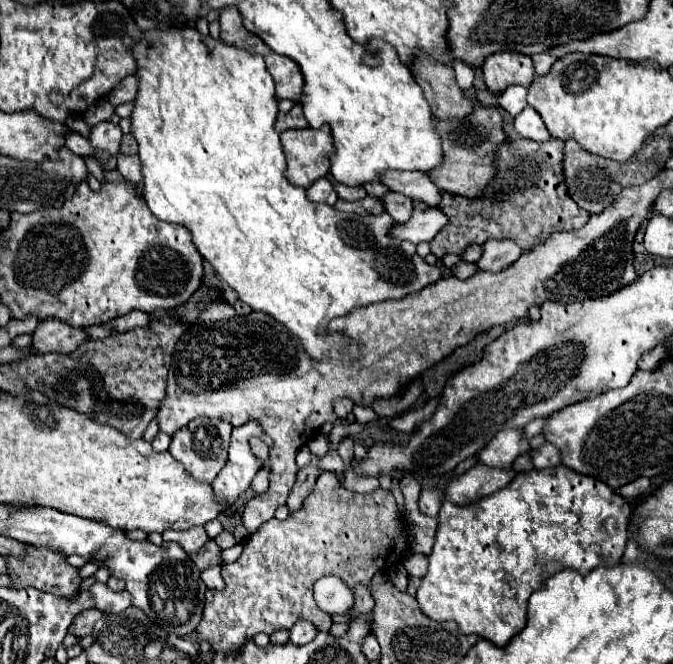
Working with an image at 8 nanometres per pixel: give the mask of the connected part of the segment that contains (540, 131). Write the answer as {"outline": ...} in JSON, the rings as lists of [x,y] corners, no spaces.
{"outline":[[[533,107],[523,109],[523,113],[519,113],[519,117],[515,117],[513,127],[521,137],[527,137],[527,139],[533,139],[533,141],[539,141],[539,143],[551,139],[541,115]]]}

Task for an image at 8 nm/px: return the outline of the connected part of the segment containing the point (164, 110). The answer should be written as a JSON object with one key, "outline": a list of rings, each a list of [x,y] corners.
{"outline":[[[195,27],[191,29],[169,29],[169,31],[159,31],[151,29],[145,31],[139,41],[131,41],[127,37],[127,49],[133,53],[137,61],[135,75],[139,79],[139,89],[137,97],[133,101],[133,113],[131,113],[131,133],[137,139],[139,145],[139,161],[141,161],[141,173],[143,173],[143,197],[147,201],[147,207],[155,217],[167,223],[179,223],[187,227],[193,233],[193,243],[199,249],[199,253],[215,267],[215,271],[227,281],[231,289],[239,295],[243,303],[247,303],[253,311],[263,311],[271,315],[273,319],[281,321],[291,333],[295,333],[309,355],[321,357],[323,353],[329,353],[331,357],[359,357],[359,347],[351,343],[347,337],[341,333],[331,333],[323,335],[327,323],[335,317],[341,317],[353,307],[363,307],[371,305],[377,301],[387,301],[387,299],[401,299],[409,293],[415,293],[435,281],[441,279],[441,271],[433,265],[427,265],[417,253],[415,245],[409,241],[397,241],[389,237],[389,229],[393,219],[387,213],[381,215],[355,215],[355,213],[339,213],[331,205],[325,203],[311,203],[305,197],[303,187],[295,187],[285,179],[285,155],[283,147],[279,141],[279,133],[275,131],[275,119],[279,113],[277,99],[275,99],[275,83],[273,77],[265,69],[265,61],[259,55],[251,55],[245,49],[239,49],[235,45],[229,45],[221,39],[213,39],[211,35],[201,35]]]}

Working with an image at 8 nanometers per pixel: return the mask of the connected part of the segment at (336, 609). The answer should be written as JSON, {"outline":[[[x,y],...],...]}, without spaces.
{"outline":[[[335,575],[321,577],[313,585],[315,603],[329,615],[347,615],[353,609],[353,591]]]}

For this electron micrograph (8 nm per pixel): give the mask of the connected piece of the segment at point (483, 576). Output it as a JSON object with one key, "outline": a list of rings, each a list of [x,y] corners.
{"outline":[[[565,465],[519,473],[511,485],[483,497],[481,503],[457,507],[445,501],[439,513],[435,545],[429,555],[429,571],[417,591],[419,607],[435,621],[455,621],[461,633],[475,633],[503,647],[525,627],[529,595],[541,589],[551,575],[563,569],[575,569],[587,575],[591,569],[621,563],[629,519],[631,505],[621,495],[615,495],[601,481],[579,475]]]}

